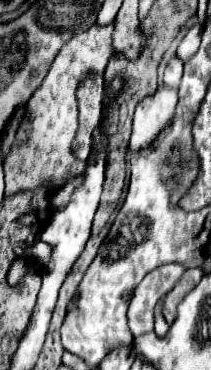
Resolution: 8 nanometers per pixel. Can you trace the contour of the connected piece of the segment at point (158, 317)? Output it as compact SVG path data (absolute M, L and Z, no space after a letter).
M165 296L159 300L159 304L155 306L155 334L157 336L165 336L167 334L167 330L169 330L169 324L165 322L165 318L163 318L163 302L165 302Z

